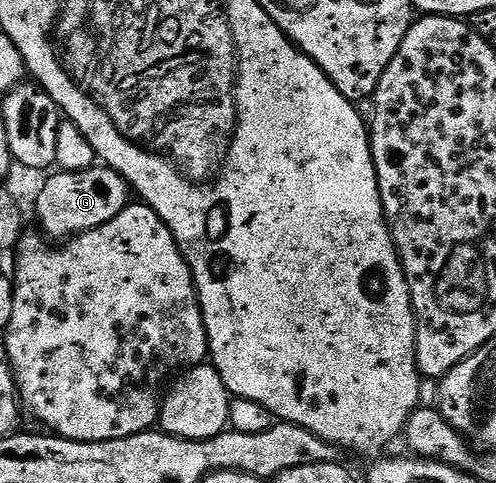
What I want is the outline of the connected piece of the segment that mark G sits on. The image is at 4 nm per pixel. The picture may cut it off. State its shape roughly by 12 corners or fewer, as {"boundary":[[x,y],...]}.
{"boundary":[[112,167],[58,170],[37,195],[40,230],[65,241],[130,206]]}

